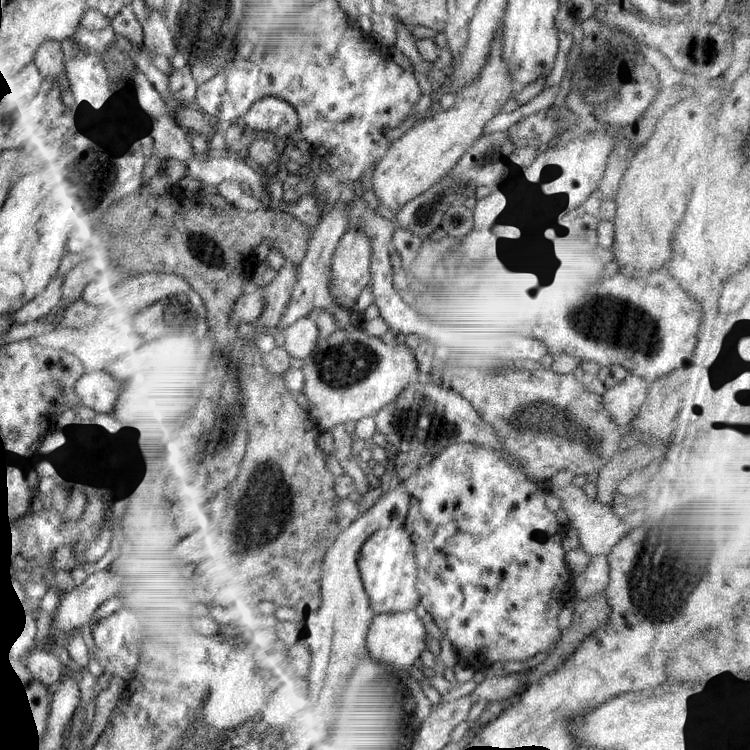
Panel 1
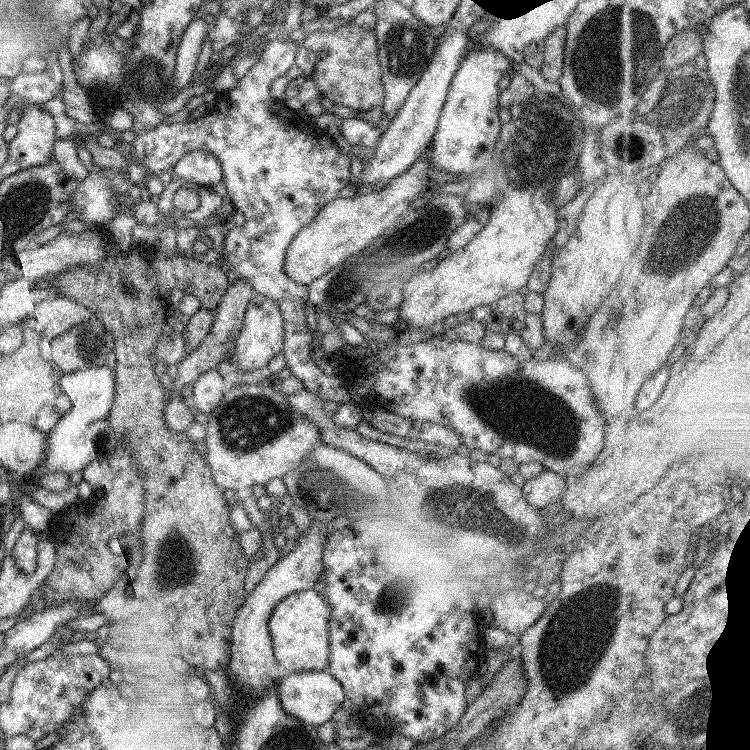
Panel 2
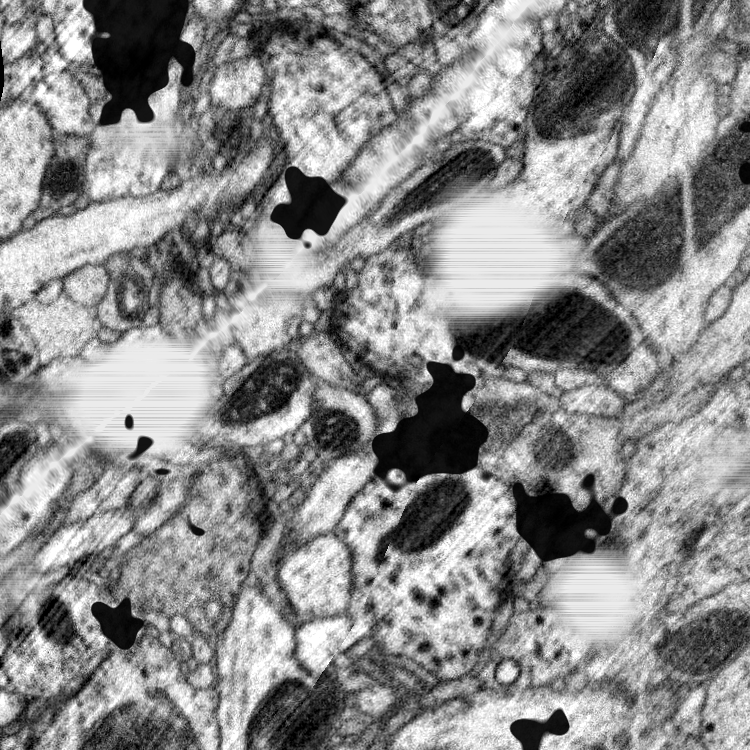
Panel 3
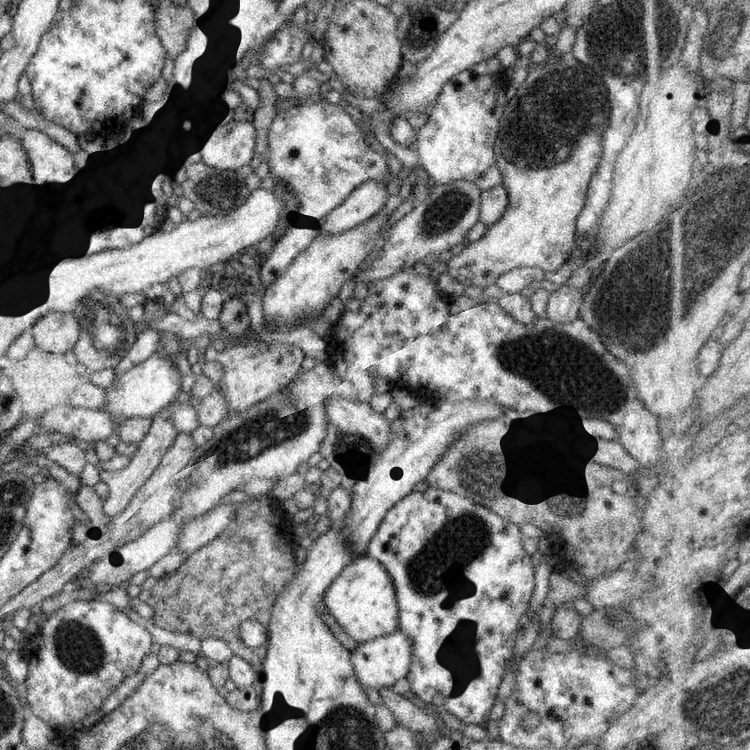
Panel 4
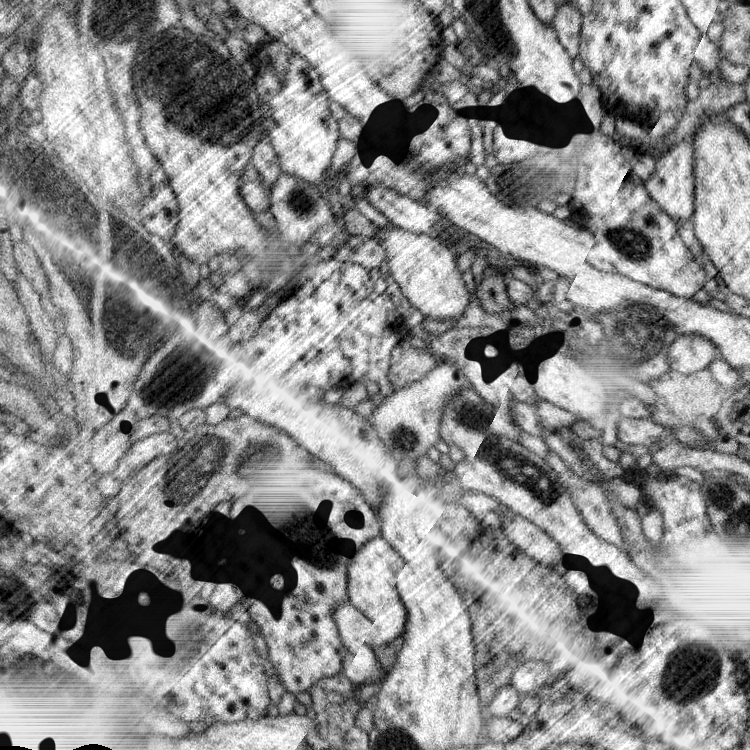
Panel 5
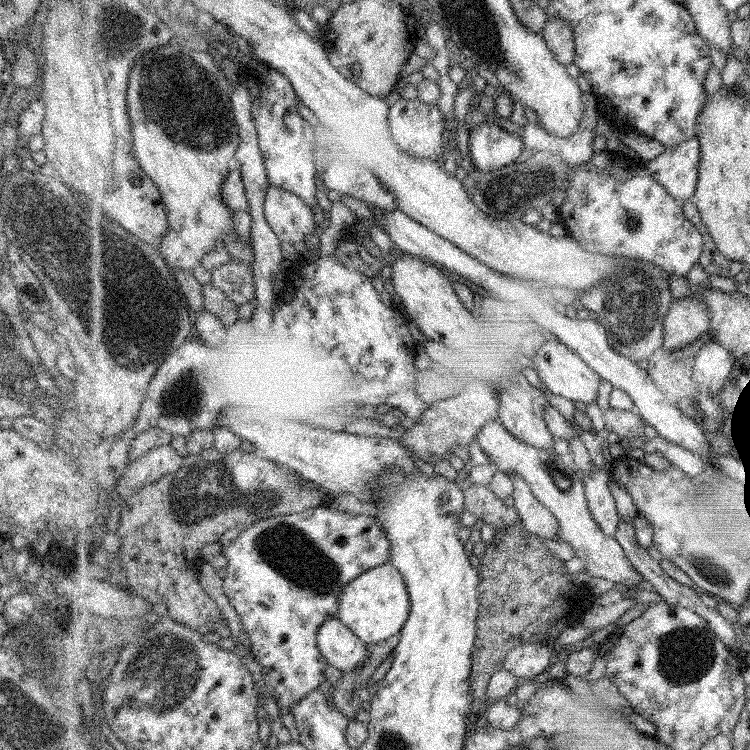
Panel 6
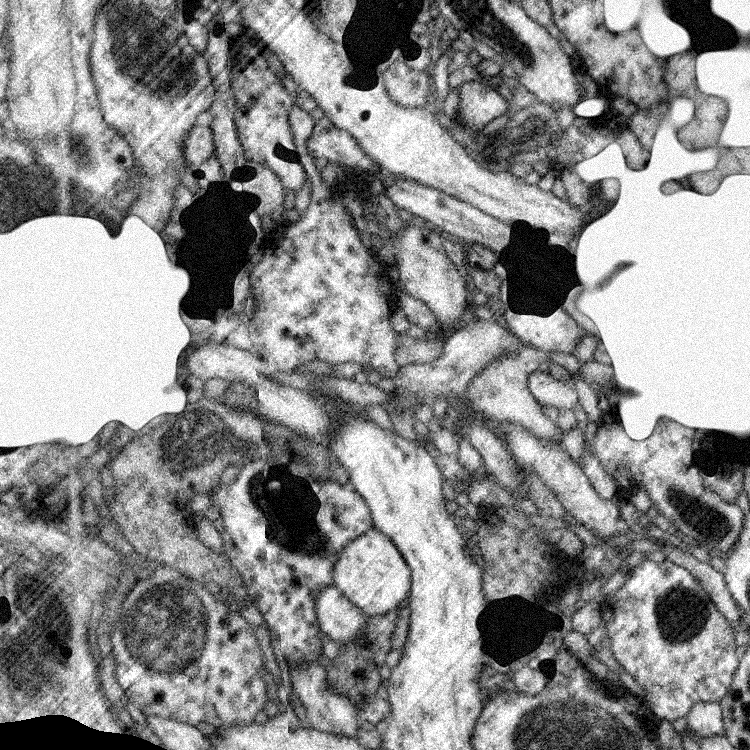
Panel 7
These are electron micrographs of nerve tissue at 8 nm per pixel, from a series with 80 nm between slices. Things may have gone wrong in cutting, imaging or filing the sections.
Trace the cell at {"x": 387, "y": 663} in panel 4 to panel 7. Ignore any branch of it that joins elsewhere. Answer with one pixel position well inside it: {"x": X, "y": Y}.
{"x": 342, "y": 619}

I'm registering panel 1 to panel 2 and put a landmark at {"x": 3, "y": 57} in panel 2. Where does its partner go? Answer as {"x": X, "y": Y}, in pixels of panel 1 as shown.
{"x": 51, "y": 13}

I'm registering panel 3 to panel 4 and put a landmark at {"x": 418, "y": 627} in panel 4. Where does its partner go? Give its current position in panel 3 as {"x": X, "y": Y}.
{"x": 396, "y": 584}

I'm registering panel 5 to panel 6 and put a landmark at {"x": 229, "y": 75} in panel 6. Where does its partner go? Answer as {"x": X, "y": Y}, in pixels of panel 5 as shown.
{"x": 250, "y": 56}

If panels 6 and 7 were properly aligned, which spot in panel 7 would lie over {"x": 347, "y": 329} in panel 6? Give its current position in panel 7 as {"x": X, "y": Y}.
{"x": 328, "y": 291}

